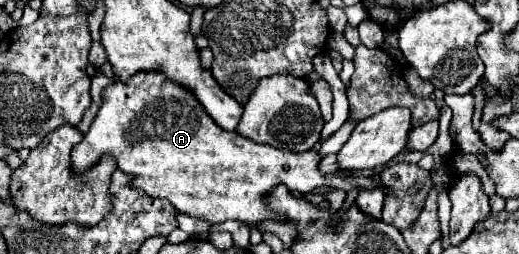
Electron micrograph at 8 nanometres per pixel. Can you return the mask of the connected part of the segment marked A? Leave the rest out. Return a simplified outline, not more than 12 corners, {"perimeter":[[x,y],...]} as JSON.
{"perimeter":[[153,71],[101,91],[71,151],[209,223],[277,217],[283,183],[373,189],[223,131]]}

